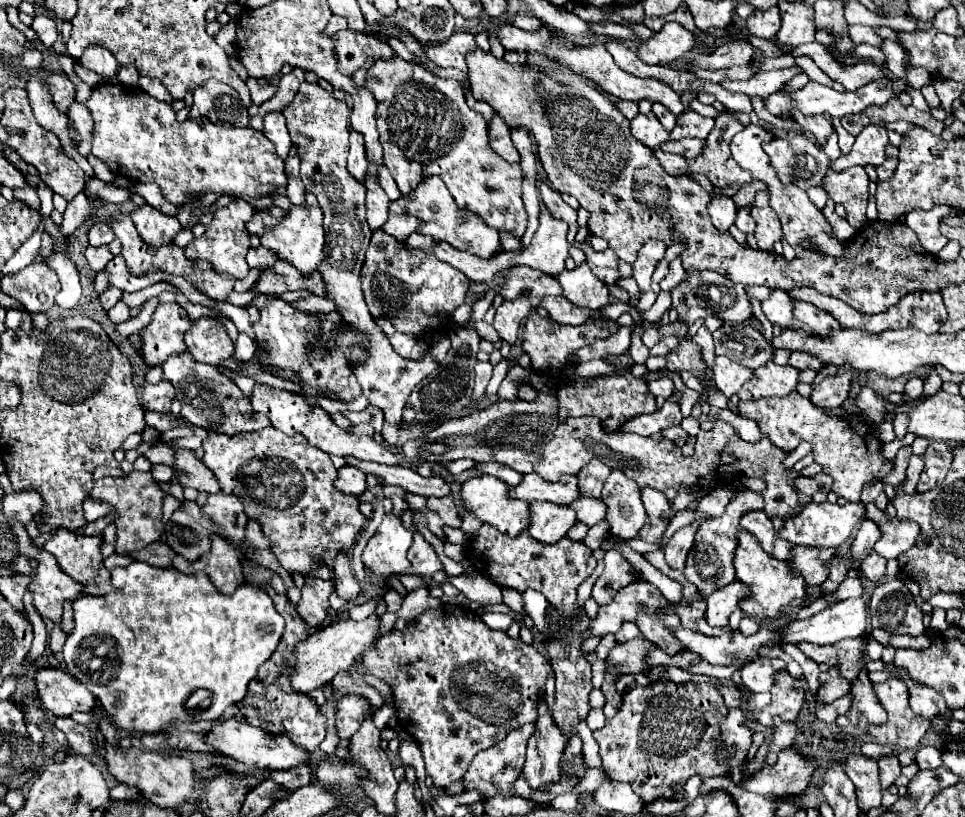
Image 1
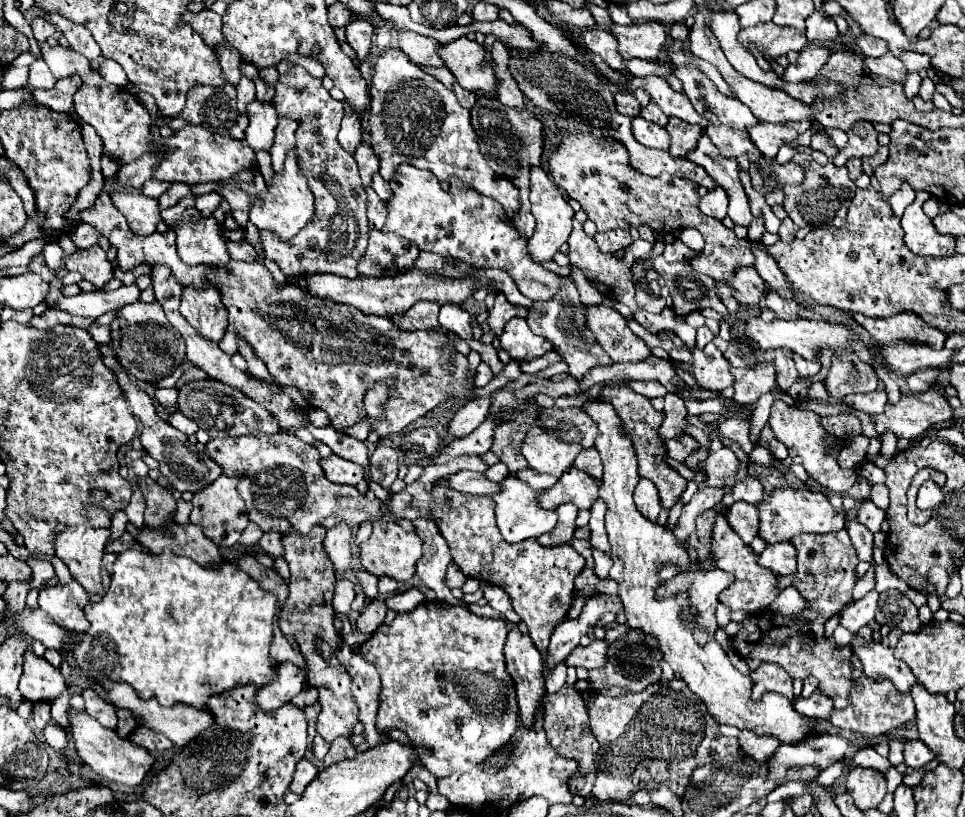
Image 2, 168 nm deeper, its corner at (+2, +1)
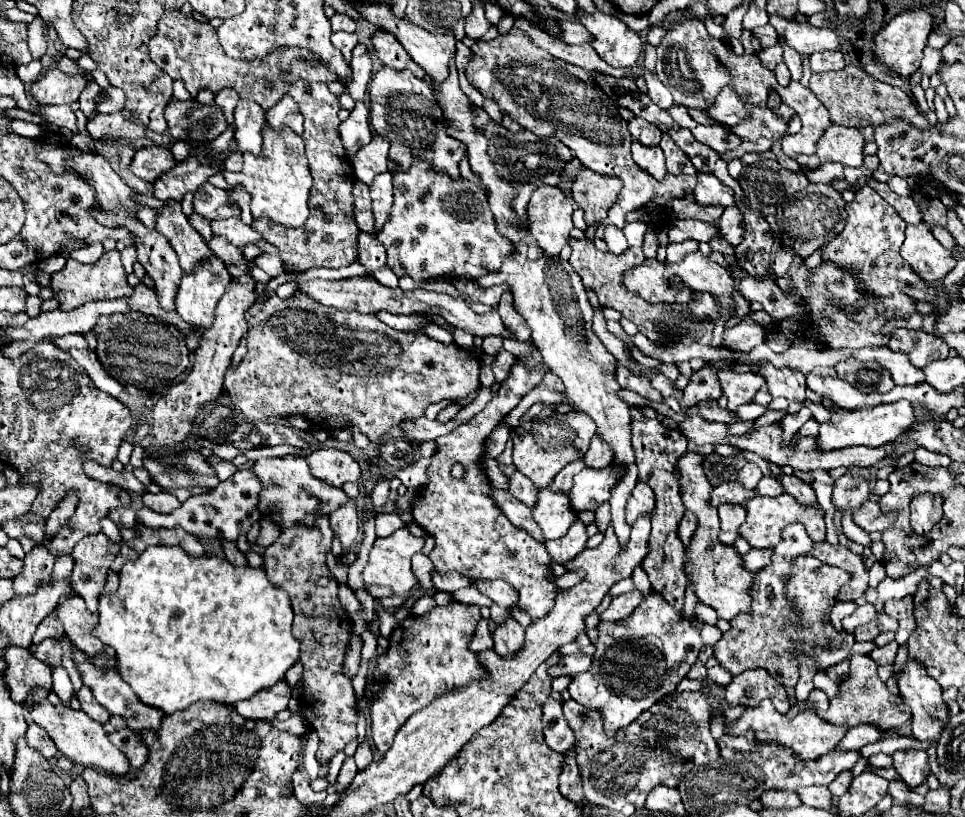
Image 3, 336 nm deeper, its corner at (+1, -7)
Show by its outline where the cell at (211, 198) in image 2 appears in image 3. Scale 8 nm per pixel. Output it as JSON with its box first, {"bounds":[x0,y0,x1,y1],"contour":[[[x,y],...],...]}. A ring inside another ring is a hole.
{"bounds":[213,218,261,248],"contour":[[[227,218],[227,220],[213,220],[213,234],[225,236],[231,244],[237,248],[243,248],[245,244],[255,244],[261,240],[261,236],[247,224],[241,222],[241,218]]]}

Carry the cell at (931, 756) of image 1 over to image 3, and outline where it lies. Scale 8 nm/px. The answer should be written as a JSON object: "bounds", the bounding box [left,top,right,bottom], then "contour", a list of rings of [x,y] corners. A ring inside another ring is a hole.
{"bounds":[893,750,931,788],"contour":[[[897,750],[893,754],[893,768],[905,780],[907,788],[917,788],[931,774],[929,760],[923,750]]]}

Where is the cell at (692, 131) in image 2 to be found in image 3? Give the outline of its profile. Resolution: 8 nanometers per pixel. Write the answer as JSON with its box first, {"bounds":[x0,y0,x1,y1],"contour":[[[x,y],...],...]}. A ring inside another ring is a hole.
{"bounds":[659,134,697,176],"contour":[[[667,134],[661,136],[659,146],[661,146],[663,154],[665,154],[665,166],[667,166],[669,174],[691,174],[691,176],[697,174],[697,170],[691,164],[689,156]]]}

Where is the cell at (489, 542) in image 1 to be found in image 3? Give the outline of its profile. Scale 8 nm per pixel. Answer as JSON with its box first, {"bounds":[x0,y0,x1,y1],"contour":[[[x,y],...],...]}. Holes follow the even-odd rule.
{"bounds":[411,364,557,618],"contour":[[[517,364],[511,370],[511,376],[501,382],[501,388],[497,396],[469,422],[459,424],[449,434],[439,436],[437,452],[427,468],[429,482],[421,486],[419,498],[413,502],[411,514],[413,520],[435,538],[435,548],[429,554],[433,566],[437,570],[455,570],[467,578],[483,578],[483,580],[505,580],[511,586],[519,590],[519,608],[525,608],[529,616],[541,618],[545,616],[551,606],[553,598],[557,594],[557,586],[549,580],[549,554],[541,542],[531,538],[523,528],[513,526],[503,512],[499,512],[499,506],[491,500],[491,482],[485,474],[485,466],[481,464],[481,458],[485,454],[485,442],[495,426],[507,416],[519,400],[537,386],[547,368],[537,366],[535,370],[527,370],[521,364]],[[453,464],[461,464],[465,470],[465,476],[461,480],[453,478],[451,468]]]}

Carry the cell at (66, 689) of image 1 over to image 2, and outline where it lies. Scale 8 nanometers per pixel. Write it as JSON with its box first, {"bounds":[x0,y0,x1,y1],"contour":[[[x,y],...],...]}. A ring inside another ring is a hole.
{"bounds":[20,650,68,702],"contour":[[[32,650],[24,654],[24,672],[20,678],[20,692],[30,702],[52,702],[68,688],[62,672],[46,658],[36,656]]]}

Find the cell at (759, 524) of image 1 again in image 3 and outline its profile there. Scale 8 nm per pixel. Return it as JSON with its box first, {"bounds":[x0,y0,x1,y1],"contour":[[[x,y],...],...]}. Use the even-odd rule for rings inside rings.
{"bounds":[717,504,745,544],"contour":[[[721,504],[717,508],[719,520],[721,520],[721,530],[719,530],[719,540],[723,544],[731,544],[739,534],[739,526],[745,520],[745,508],[741,504]]]}

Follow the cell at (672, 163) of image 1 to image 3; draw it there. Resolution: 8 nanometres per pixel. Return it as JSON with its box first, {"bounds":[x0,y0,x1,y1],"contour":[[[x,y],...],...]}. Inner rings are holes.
{"bounds":[465,28,697,228],"contour":[[[511,28],[495,40],[477,40],[471,46],[473,58],[465,66],[467,80],[485,96],[499,104],[501,112],[519,122],[525,130],[537,136],[553,136],[561,140],[581,160],[585,168],[601,176],[615,176],[623,182],[619,200],[609,208],[607,220],[601,226],[615,224],[623,228],[625,214],[641,208],[647,202],[663,204],[673,198],[683,198],[693,192],[697,176],[667,174],[661,182],[643,172],[631,158],[631,134],[627,122],[619,116],[615,102],[593,82],[591,74],[565,60],[553,58],[537,48],[529,34]]]}

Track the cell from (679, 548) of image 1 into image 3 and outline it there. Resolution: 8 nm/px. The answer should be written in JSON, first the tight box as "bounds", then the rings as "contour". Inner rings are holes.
{"bounds":[711,480,757,506],"contour":[[[737,480],[721,482],[717,488],[713,488],[711,506],[719,506],[719,504],[743,504],[743,502],[755,498],[755,496],[757,496],[757,490],[747,490]]]}

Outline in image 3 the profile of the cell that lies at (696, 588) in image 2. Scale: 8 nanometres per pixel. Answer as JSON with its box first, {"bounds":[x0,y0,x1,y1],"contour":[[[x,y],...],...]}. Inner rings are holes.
{"bounds":[567,592,703,736],"contour":[[[653,592],[647,598],[643,598],[643,602],[633,610],[633,614],[627,620],[615,620],[615,622],[599,620],[597,624],[599,638],[595,640],[597,650],[593,654],[593,664],[587,672],[573,674],[567,690],[571,698],[581,706],[599,710],[603,716],[603,728],[607,736],[615,736],[617,730],[629,726],[641,712],[649,710],[655,702],[661,702],[665,696],[677,690],[677,684],[685,678],[703,646],[703,640],[699,636],[701,628],[703,622],[695,620],[695,624],[689,624],[683,612],[675,612],[675,608],[671,608],[663,600],[663,596]]]}

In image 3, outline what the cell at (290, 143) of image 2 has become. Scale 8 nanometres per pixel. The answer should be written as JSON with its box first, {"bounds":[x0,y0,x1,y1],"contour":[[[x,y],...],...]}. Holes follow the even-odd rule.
{"bounds":[265,94,303,134],"contour":[[[285,94],[271,110],[265,112],[265,118],[269,120],[269,124],[273,126],[281,126],[287,124],[291,130],[295,130],[297,134],[303,132],[303,116],[297,108],[297,104],[293,102],[293,98],[289,94]]]}

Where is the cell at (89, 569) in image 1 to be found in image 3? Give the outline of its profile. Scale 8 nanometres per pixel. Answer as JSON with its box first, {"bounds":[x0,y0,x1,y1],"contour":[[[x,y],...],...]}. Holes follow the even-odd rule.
{"bounds":[71,532,121,612],"contour":[[[103,532],[85,536],[73,548],[75,568],[71,574],[71,584],[75,594],[85,600],[91,612],[97,612],[97,602],[103,594],[109,566],[119,554],[119,548],[121,546],[117,542],[111,542]]]}

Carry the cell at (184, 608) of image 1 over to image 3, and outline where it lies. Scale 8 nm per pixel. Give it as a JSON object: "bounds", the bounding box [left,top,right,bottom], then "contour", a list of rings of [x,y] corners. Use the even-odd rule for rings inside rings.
{"bounds":[93,546,301,714],"contour":[[[151,546],[145,552],[141,552],[137,560],[125,562],[121,576],[119,576],[117,592],[111,596],[101,596],[101,600],[99,600],[99,624],[93,630],[93,634],[101,642],[115,648],[117,662],[119,662],[117,670],[119,670],[121,678],[139,696],[139,700],[143,700],[149,706],[163,710],[165,714],[173,714],[177,710],[189,708],[191,704],[195,704],[199,700],[213,700],[217,704],[235,704],[239,700],[247,700],[249,696],[253,696],[255,692],[259,692],[263,688],[275,686],[285,676],[285,672],[299,660],[299,654],[301,654],[301,644],[291,634],[291,622],[293,622],[293,610],[291,610],[291,602],[289,602],[287,592],[273,586],[267,580],[263,566],[259,566],[259,568],[253,568],[253,566],[235,568],[231,562],[227,562],[225,558],[219,558],[219,556],[191,558],[185,550],[179,550],[177,546]]]}

